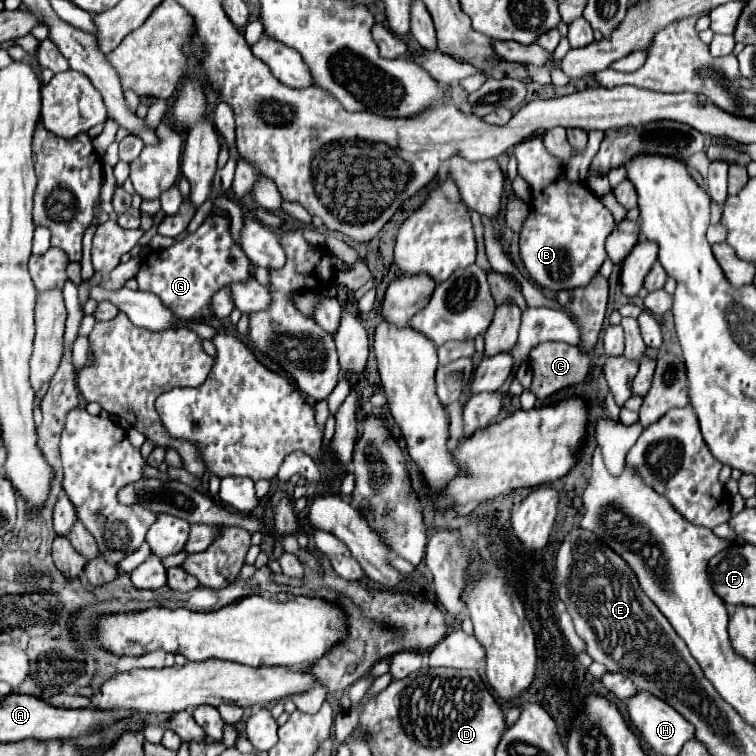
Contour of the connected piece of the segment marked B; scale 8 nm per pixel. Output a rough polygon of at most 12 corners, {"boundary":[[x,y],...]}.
{"boundary":[[542,135],[514,147],[532,211],[520,259],[542,289],[584,287],[612,213]]}

